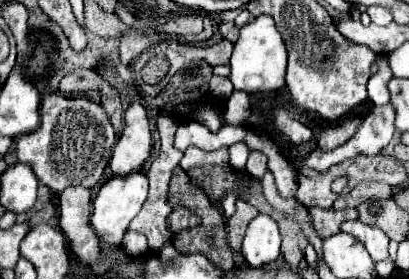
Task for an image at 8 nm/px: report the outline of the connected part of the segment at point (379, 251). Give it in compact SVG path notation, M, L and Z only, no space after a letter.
M359 220L355 222L343 222L341 224L341 230L355 236L357 240L363 242L363 246L367 248L369 256L373 258L373 262L381 262L387 258L387 244L389 244L389 238L385 236L385 232L373 228L373 226L367 226L367 224L361 224Z

